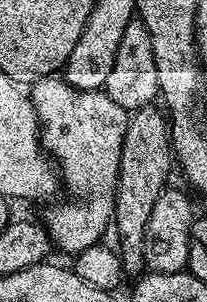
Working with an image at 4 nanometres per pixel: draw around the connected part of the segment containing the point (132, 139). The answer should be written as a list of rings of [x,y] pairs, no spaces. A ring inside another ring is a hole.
[[[150,106],[132,113],[127,134],[123,134],[123,150],[119,158],[119,174],[113,198],[112,223],[115,228],[117,224],[117,240],[121,243],[121,248],[119,247],[121,265],[126,277],[129,278],[136,278],[146,271],[147,218],[151,218],[151,210],[155,207],[159,194],[164,192],[170,183],[169,175],[175,172],[175,153],[169,135],[170,121],[166,113],[158,108]]]

